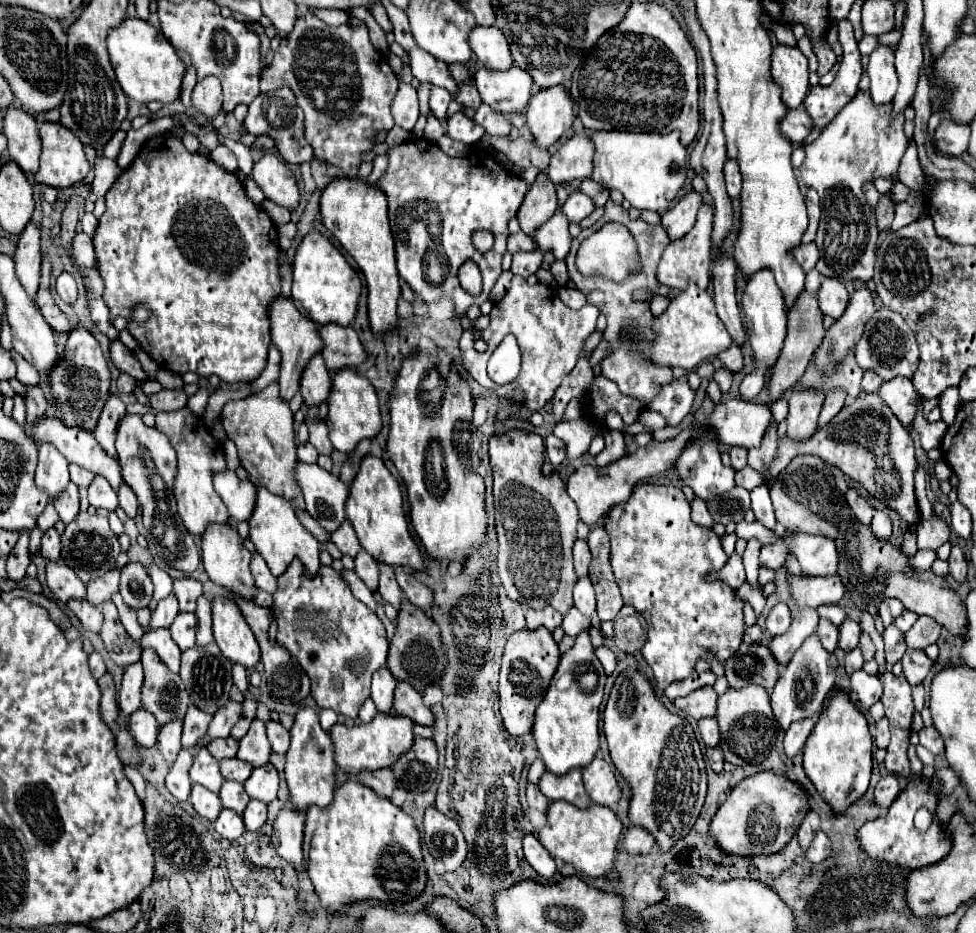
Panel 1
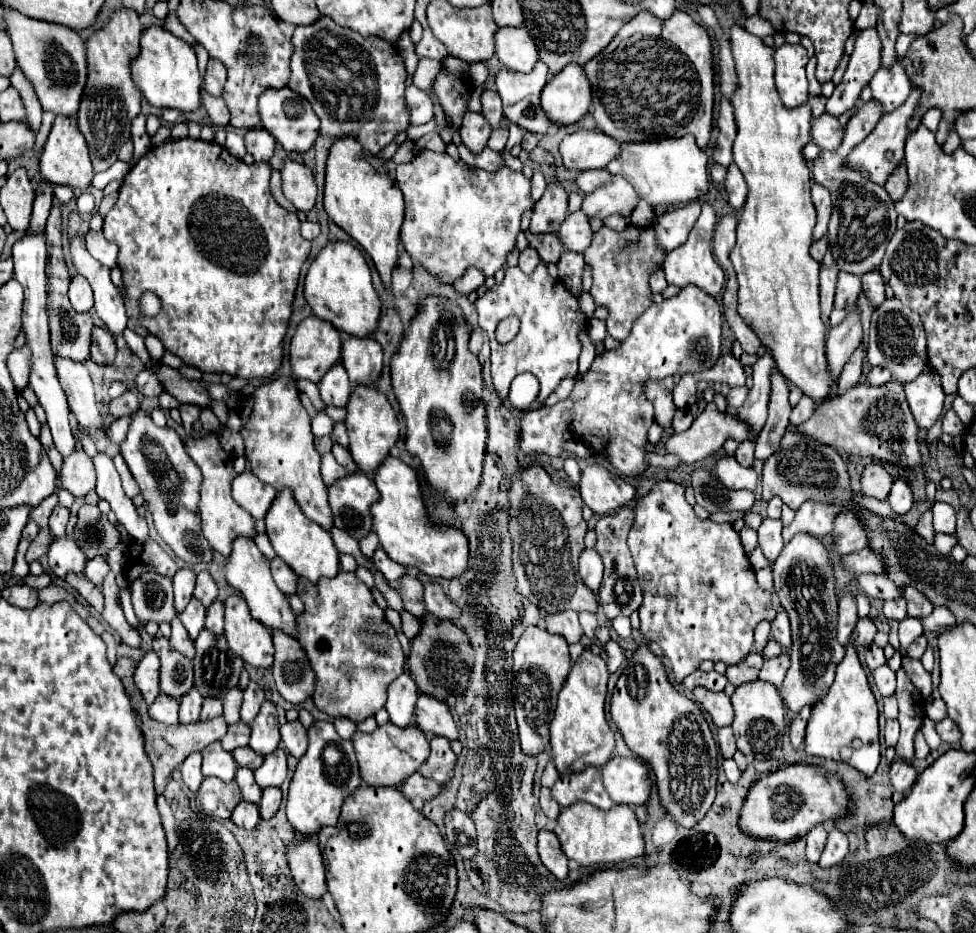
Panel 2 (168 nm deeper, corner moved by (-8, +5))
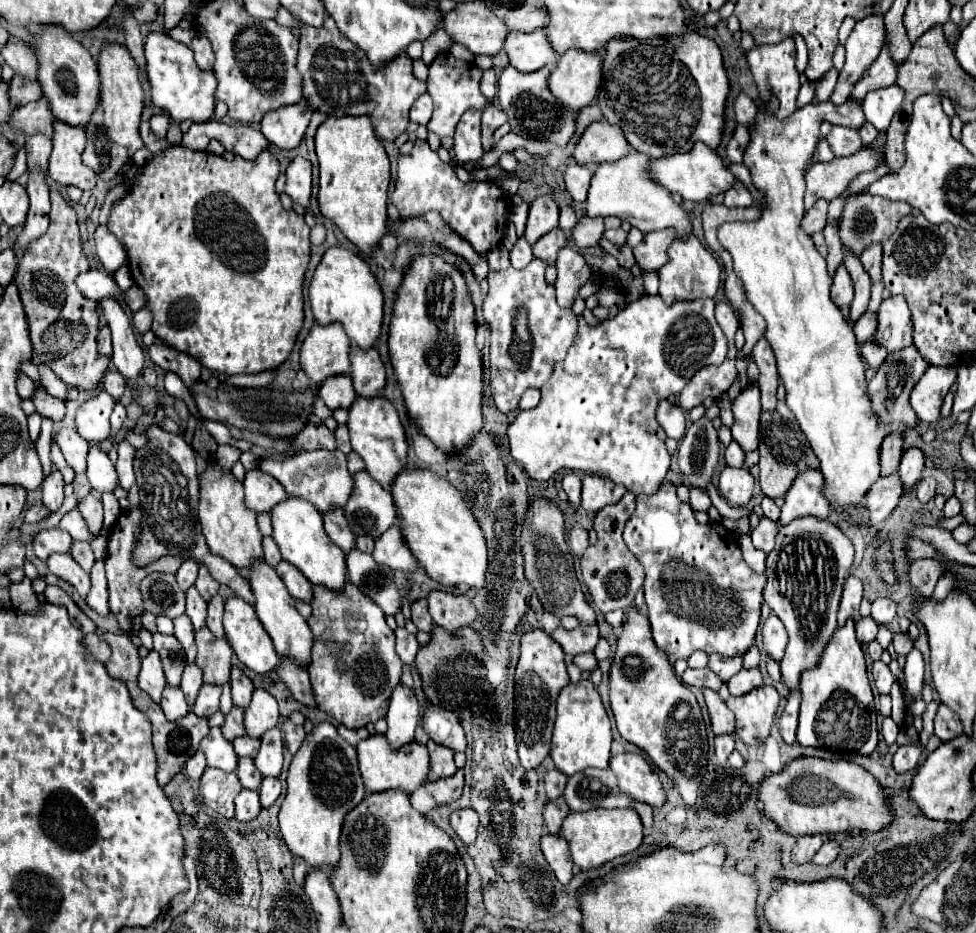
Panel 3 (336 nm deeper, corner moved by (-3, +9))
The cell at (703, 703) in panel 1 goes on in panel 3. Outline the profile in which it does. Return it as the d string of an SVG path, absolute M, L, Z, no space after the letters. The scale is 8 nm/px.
M704 688L702 690L704 700L706 700L706 708L710 714L710 722L712 722L712 730L714 734L732 734L734 732L734 714L732 710L728 710L726 702L718 696L718 692Z

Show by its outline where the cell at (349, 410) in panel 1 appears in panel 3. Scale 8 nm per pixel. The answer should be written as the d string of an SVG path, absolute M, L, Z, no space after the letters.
M358 396L348 410L346 426L350 432L352 450L362 456L362 460L366 464L366 472L388 490L396 472L400 472L408 466L408 462L406 462L406 450L408 450L406 434L400 424L396 408L384 396L376 396L376 398L360 398Z

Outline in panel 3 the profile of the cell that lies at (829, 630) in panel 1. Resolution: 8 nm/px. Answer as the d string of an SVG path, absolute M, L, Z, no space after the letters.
M848 576L844 582L844 592L838 610L838 626L844 626L848 618L858 618L858 608L862 602L862 582L856 576Z

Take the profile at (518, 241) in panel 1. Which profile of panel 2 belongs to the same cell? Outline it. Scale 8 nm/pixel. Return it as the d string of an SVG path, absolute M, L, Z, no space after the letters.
M527 232L527 240L529 240L529 246L539 252L539 258L543 262L553 262L553 264L559 262L559 256L563 252L563 244L557 234L531 234L531 232Z

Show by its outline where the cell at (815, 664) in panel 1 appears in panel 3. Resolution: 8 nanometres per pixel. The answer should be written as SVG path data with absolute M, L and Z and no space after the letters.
M802 516L792 520L788 526L780 526L780 534L776 538L774 550L768 554L766 560L766 588L764 588L764 600L768 606L774 610L774 614L782 620L788 632L788 646L786 654L780 660L780 672L782 672L782 682L790 690L800 688L800 674L804 670L816 668L816 662L820 662L820 654L824 652L824 644L830 642L836 626L836 612L838 612L838 602L842 594L842 584L848 578L850 566L854 560L854 546L852 542L840 532L836 526L836 516L830 516L826 520L814 518L814 516Z

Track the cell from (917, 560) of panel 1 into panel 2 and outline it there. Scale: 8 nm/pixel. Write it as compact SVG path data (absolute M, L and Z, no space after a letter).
M937 534L935 536L935 548L945 552L945 554L951 554L951 550L959 544L957 540L957 534Z

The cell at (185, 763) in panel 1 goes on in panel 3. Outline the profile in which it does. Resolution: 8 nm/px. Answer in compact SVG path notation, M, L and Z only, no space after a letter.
M198 750L198 752L186 762L186 774L188 774L188 778L198 780L198 778L204 774L204 770L206 770L206 758L204 758L204 754Z

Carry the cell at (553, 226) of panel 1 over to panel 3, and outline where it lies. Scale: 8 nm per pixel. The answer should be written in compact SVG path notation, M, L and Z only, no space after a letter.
M590 216L578 218L576 226L570 230L572 242L574 242L578 248L588 248L588 246L598 244L602 232L604 232L602 218L590 218Z

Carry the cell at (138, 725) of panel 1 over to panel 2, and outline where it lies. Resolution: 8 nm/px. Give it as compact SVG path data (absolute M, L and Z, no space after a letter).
M159 694L155 704L149 708L149 714L157 722L177 726L179 724L179 700L175 700L167 694Z

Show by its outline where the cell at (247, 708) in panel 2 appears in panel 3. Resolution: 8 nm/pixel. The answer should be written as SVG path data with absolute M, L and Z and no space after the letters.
M232 668L230 682L232 682L232 700L234 700L234 706L246 708L250 698L252 698L252 692L254 692L252 680L240 668Z

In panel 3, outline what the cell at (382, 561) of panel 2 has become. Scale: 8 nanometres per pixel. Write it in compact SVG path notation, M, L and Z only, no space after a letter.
M390 526L380 538L376 538L376 548L372 556L376 558L376 562L388 566L390 570L402 570L410 574L418 568L414 556L402 542L400 530L396 526Z

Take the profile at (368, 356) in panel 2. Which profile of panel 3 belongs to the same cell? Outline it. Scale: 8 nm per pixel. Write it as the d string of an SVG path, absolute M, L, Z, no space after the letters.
M356 344L350 346L350 378L358 396L372 398L386 384L384 364L374 348L360 348Z

